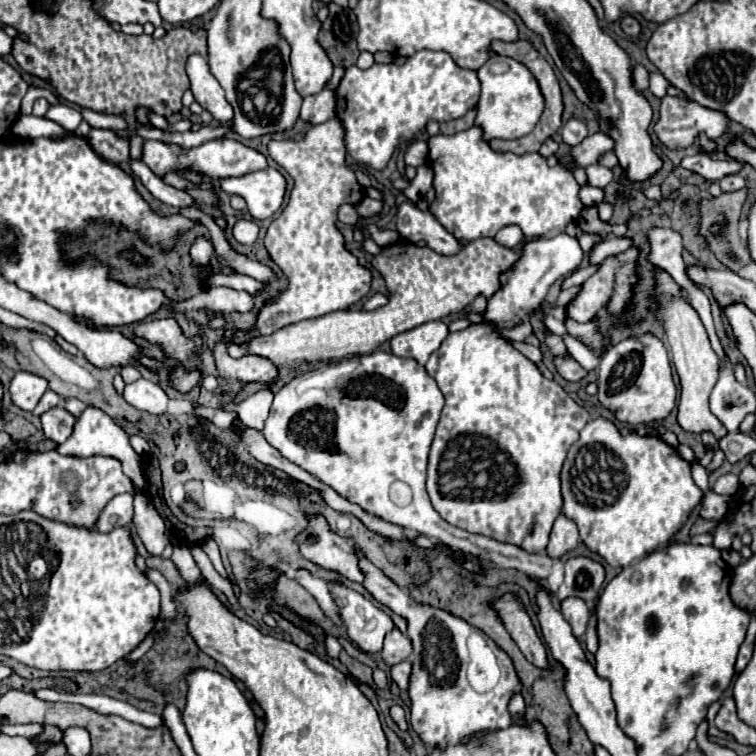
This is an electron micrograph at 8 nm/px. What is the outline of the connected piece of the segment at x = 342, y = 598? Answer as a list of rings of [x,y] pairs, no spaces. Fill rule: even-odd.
[[[341,582],[331,584],[331,596],[339,608],[339,616],[349,640],[367,654],[381,652],[385,634],[395,628],[393,620],[381,608]]]

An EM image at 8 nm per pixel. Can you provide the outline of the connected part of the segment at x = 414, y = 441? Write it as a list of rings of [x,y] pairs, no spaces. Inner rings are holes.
[[[381,350],[357,356],[353,362],[355,370],[341,376],[335,390],[305,392],[295,384],[295,378],[285,384],[275,394],[261,430],[267,442],[289,462],[317,476],[343,498],[391,524],[415,530],[435,542],[483,560],[493,560],[501,568],[517,568],[529,576],[547,578],[551,570],[551,558],[547,554],[531,554],[519,546],[455,528],[431,506],[425,490],[425,474],[429,446],[443,408],[443,394],[425,368],[415,360]],[[395,480],[409,484],[413,490],[411,504],[397,506],[391,502],[389,486]]]

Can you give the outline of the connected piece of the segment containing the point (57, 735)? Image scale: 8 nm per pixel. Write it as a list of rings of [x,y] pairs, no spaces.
[[[47,726],[47,728],[43,728],[43,732],[39,736],[31,738],[33,744],[59,744],[61,740],[63,740],[63,734],[55,726]]]

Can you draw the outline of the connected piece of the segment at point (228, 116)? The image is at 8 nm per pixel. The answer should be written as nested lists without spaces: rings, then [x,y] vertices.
[[[193,54],[187,60],[187,74],[191,80],[191,92],[195,96],[195,102],[201,104],[201,108],[209,110],[215,120],[221,124],[229,124],[233,120],[233,108],[225,100],[223,88],[215,80],[215,76],[209,72],[207,60],[201,54]]]

